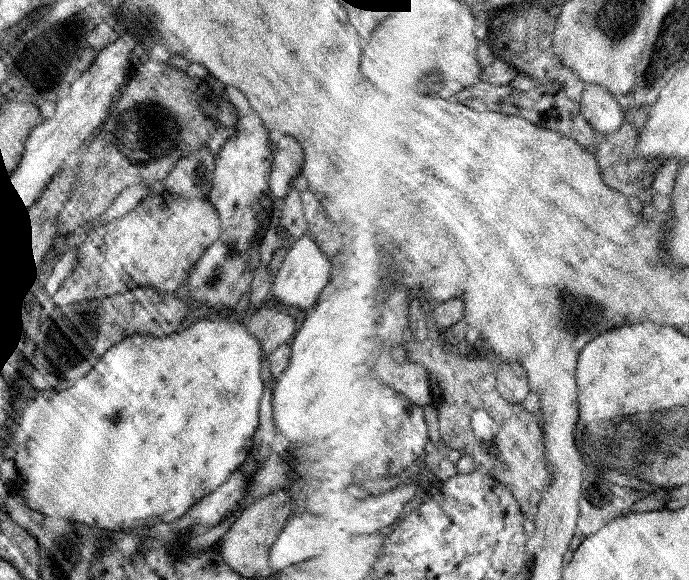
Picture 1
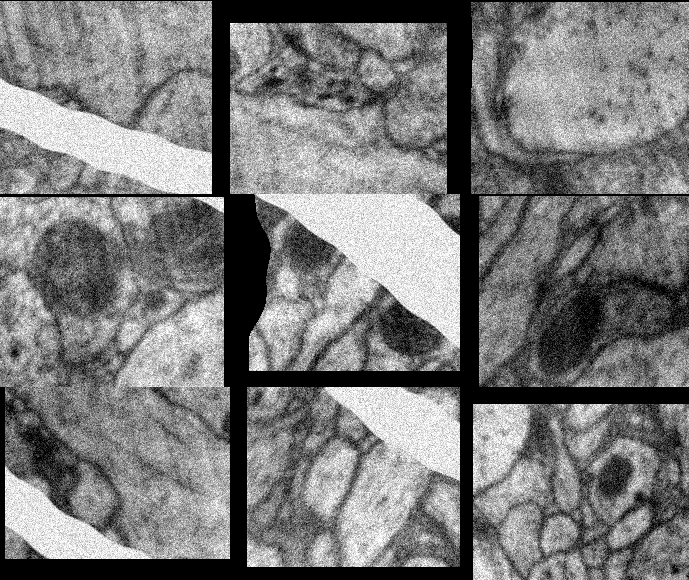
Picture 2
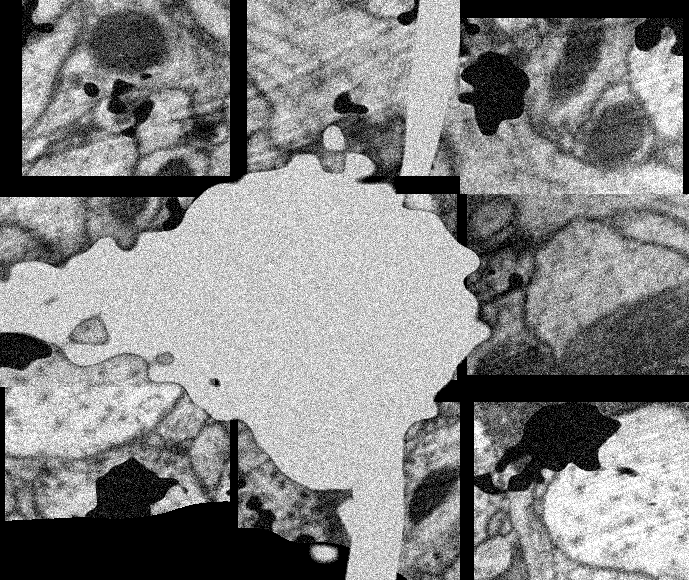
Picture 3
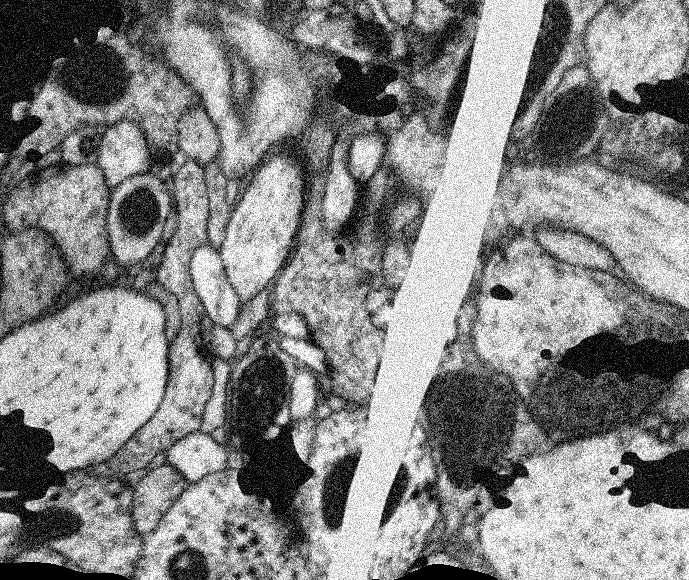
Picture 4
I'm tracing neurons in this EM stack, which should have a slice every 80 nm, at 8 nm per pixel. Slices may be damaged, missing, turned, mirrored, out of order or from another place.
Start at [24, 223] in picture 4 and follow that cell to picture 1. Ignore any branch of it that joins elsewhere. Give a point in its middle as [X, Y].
[160, 246]

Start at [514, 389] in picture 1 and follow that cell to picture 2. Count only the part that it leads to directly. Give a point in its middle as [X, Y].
[66, 168]

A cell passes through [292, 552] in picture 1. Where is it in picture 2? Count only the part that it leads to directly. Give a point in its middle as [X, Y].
[566, 532]

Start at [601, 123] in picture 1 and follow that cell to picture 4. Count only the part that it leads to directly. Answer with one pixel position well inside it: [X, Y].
[431, 15]

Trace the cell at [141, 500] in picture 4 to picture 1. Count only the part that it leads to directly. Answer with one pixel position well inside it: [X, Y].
[245, 547]

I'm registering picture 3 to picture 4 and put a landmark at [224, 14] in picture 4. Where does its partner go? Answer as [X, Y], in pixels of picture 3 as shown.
[295, 4]

